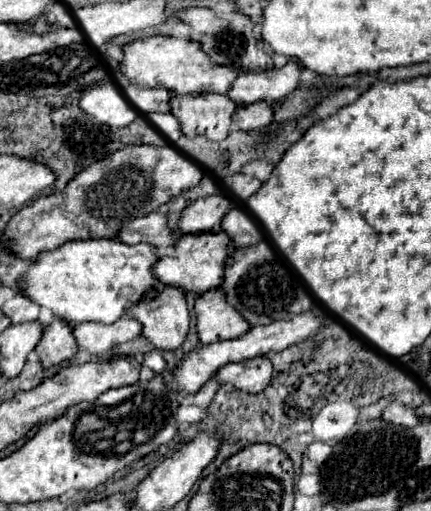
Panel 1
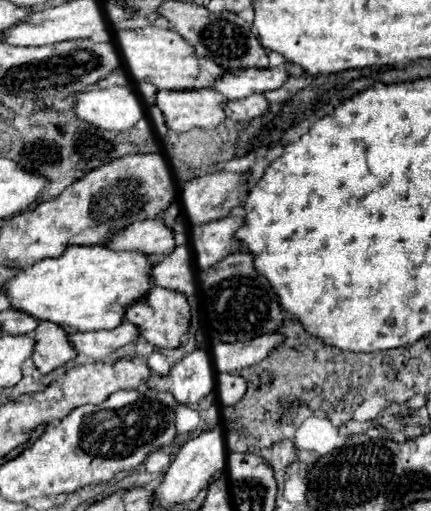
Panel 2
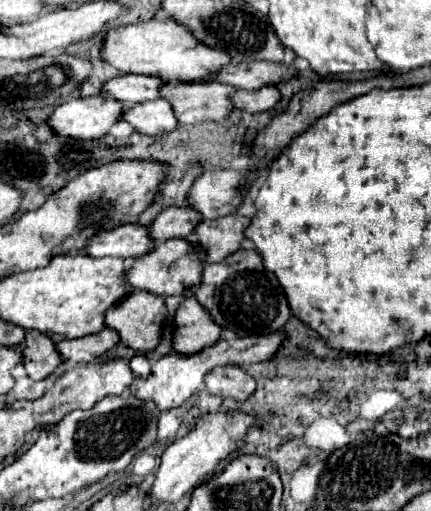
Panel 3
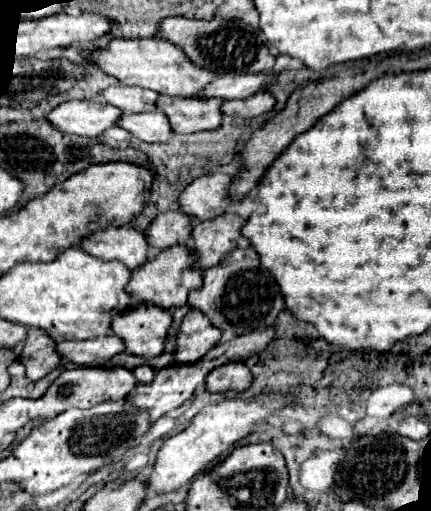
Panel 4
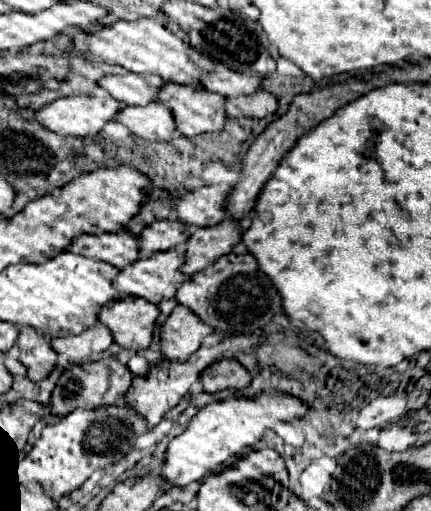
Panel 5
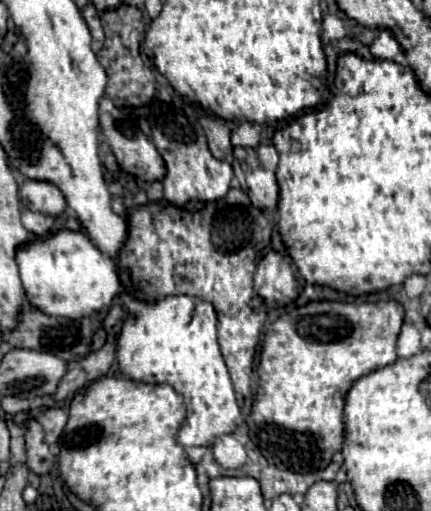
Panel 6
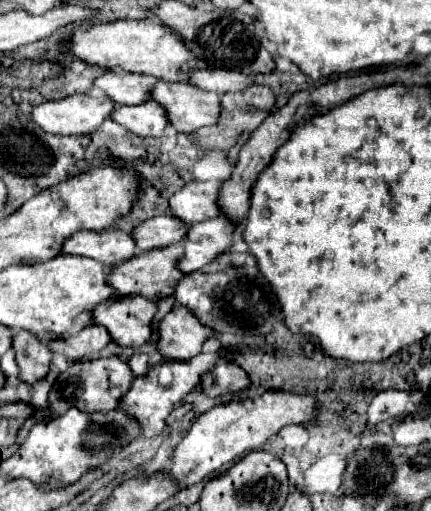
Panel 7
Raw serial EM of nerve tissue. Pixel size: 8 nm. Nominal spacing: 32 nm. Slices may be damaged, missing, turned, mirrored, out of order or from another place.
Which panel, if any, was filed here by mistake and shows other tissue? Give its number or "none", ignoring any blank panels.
6

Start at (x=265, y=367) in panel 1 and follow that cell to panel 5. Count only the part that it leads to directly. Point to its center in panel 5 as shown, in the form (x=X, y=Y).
(x=226, y=374)

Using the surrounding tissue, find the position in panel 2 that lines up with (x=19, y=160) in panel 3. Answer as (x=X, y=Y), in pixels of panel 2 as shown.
(x=37, y=147)

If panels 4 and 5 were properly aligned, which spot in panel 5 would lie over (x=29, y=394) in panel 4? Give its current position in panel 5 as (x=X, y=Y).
(x=35, y=394)

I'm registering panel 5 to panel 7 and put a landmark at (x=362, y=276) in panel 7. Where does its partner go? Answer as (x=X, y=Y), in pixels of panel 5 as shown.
(x=377, y=277)

